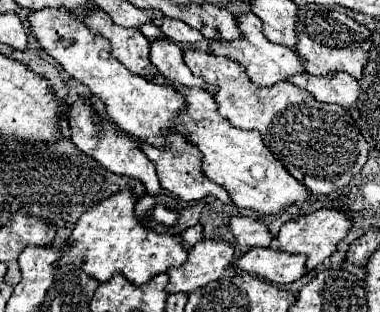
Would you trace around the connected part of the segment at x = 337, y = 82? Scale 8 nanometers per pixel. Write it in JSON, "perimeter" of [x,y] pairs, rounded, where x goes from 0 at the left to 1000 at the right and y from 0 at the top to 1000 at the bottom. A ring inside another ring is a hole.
{"perimeter":[[[797,234],[797,240],[771,240],[761,260],[792,285],[808,285],[834,324],[882,330],[903,349],[929,349],[950,298],[945,266],[908,234],[861,240],[861,247],[829,247]]]}

